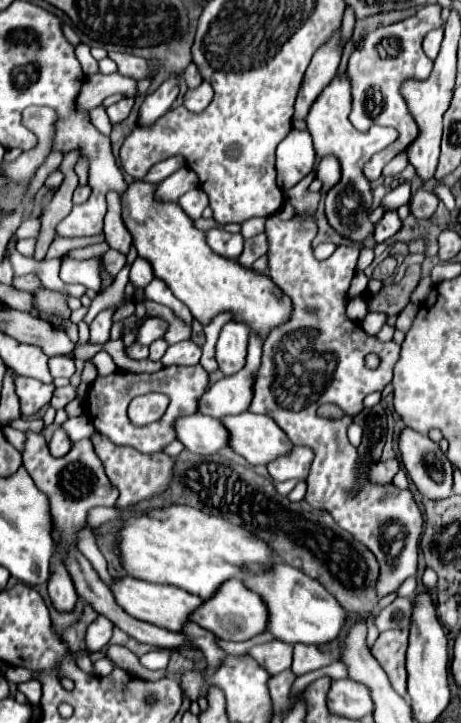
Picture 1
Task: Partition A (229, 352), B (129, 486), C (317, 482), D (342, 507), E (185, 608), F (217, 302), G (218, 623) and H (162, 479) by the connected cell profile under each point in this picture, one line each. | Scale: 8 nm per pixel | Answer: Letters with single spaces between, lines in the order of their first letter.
A
B H
C D
E
F
G

